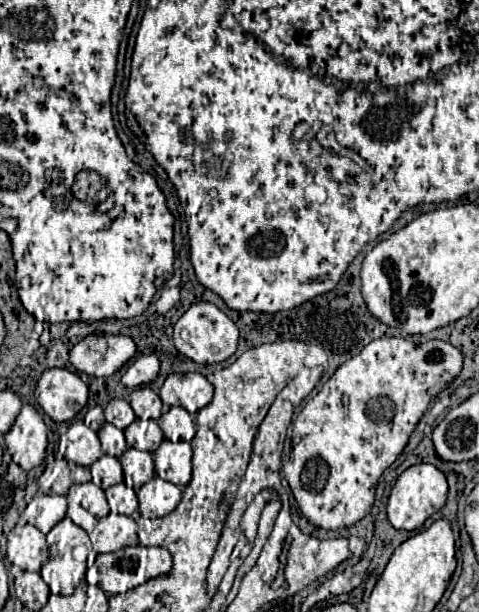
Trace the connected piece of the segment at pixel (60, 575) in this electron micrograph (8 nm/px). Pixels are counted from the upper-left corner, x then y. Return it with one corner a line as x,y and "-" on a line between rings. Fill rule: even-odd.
64,518
48,532
48,548
50,548
50,556
48,556
48,562
42,566
40,574
42,574
42,578
48,584
52,594
70,596
74,592
74,588
78,586
78,582
82,580
82,576
86,574
89,566
87,559
96,558
97,556
92,549
90,538
70,518

